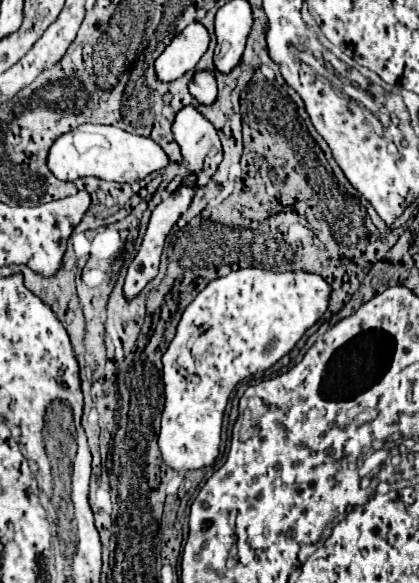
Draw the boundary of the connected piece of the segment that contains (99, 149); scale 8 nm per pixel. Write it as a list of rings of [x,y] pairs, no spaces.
[[[82,124],[80,128],[60,136],[48,154],[48,168],[58,180],[78,180],[84,176],[96,176],[112,182],[138,182],[148,174],[168,166],[166,152],[146,136],[136,136],[116,126]]]

